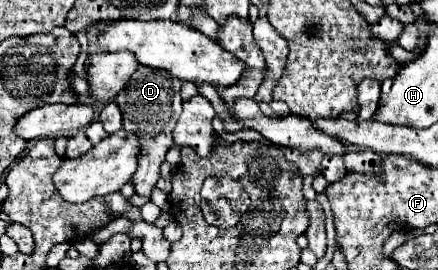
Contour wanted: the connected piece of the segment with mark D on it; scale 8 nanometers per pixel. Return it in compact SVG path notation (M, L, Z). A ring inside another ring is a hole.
M139 65L135 77L131 77L131 81L119 93L119 97L115 97L123 113L123 129L139 135L139 139L143 141L139 167L135 171L135 177L131 177L131 181L135 183L137 195L143 195L143 197L151 195L151 189L159 179L159 167L165 161L165 153L173 147L171 133L181 113L179 91L181 91L181 81L173 81L171 73L167 73L165 69L147 69Z

